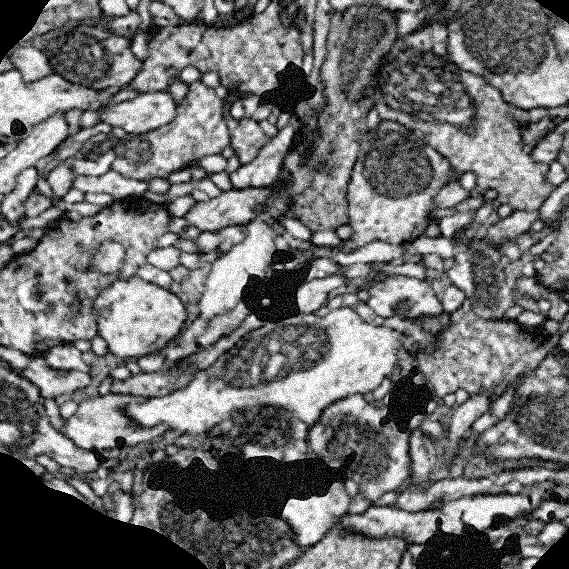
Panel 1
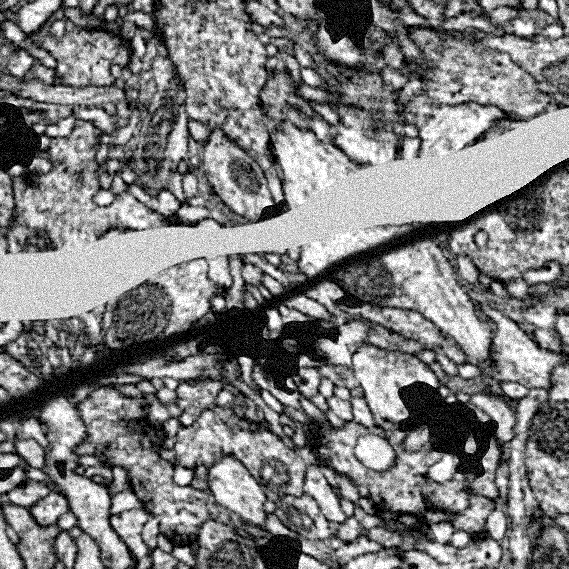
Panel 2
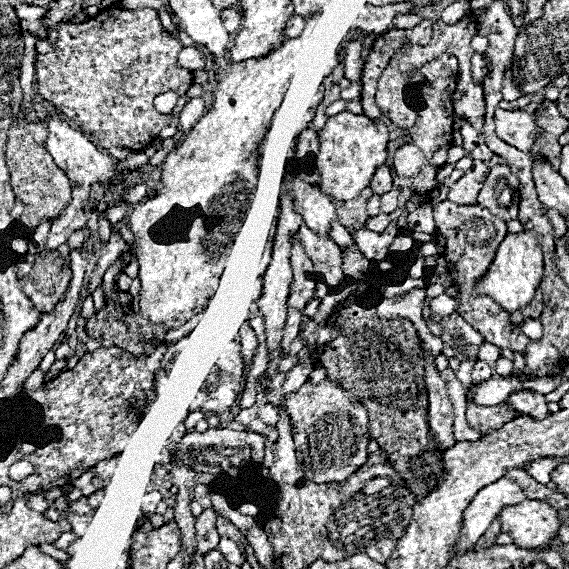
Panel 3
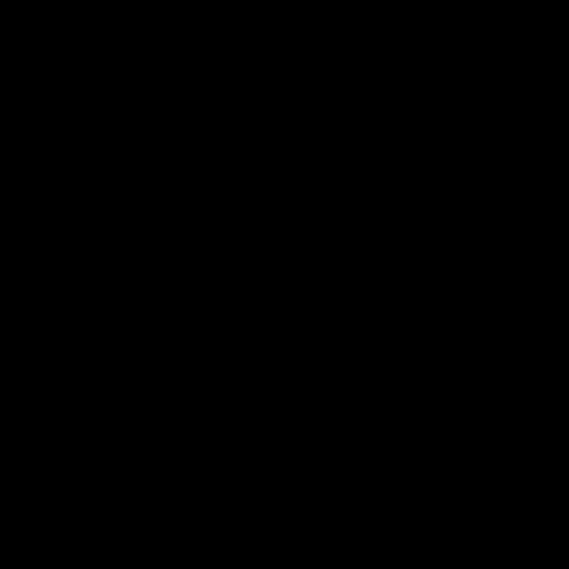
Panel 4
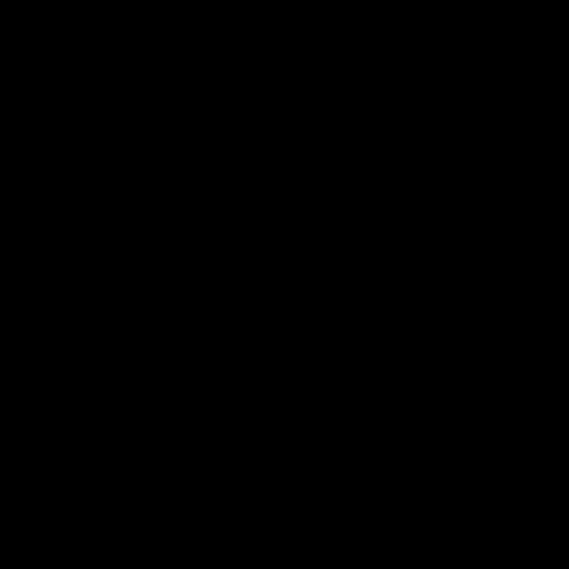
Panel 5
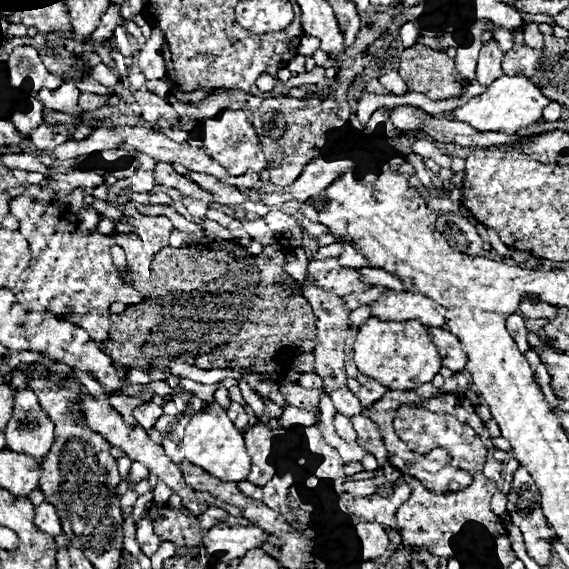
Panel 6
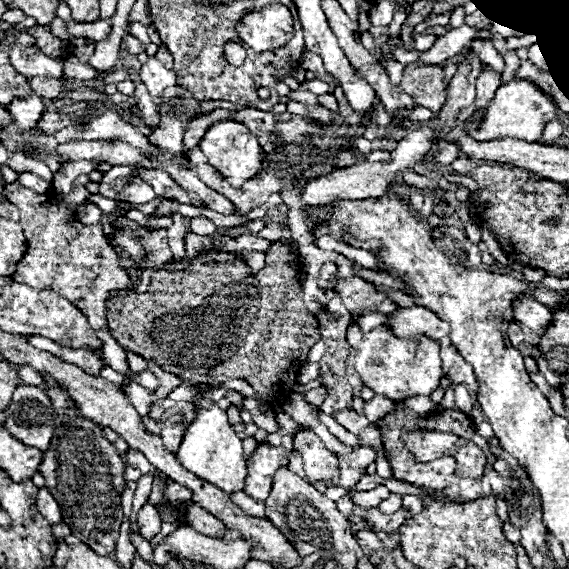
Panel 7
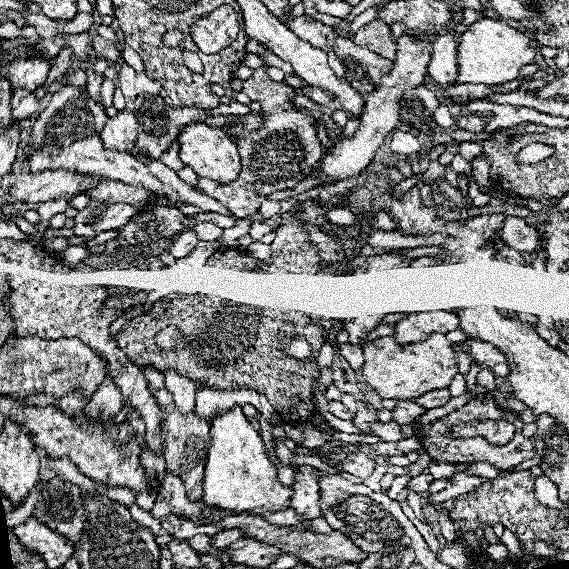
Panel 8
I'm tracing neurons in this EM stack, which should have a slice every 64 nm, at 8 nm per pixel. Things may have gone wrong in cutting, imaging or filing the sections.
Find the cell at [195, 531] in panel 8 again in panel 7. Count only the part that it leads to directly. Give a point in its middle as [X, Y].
[136, 459]

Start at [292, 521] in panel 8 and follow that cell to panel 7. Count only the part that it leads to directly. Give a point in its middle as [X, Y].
[254, 508]

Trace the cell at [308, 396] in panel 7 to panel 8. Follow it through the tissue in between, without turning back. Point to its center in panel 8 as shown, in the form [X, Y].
[339, 409]

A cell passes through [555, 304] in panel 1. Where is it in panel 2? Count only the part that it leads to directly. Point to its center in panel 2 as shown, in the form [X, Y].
[138, 45]

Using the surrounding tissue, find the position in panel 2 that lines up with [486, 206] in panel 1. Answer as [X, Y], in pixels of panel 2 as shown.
[115, 165]

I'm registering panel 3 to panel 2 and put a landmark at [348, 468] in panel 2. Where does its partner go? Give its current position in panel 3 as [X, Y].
[433, 177]

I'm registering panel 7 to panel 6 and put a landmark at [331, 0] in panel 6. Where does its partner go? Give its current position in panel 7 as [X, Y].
[332, 13]

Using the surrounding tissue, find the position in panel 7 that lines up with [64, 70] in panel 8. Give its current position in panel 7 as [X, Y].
[83, 67]

